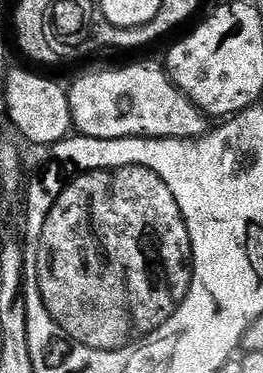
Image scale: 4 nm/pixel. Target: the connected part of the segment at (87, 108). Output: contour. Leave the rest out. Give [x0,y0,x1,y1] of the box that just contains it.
[66,64,208,140]

